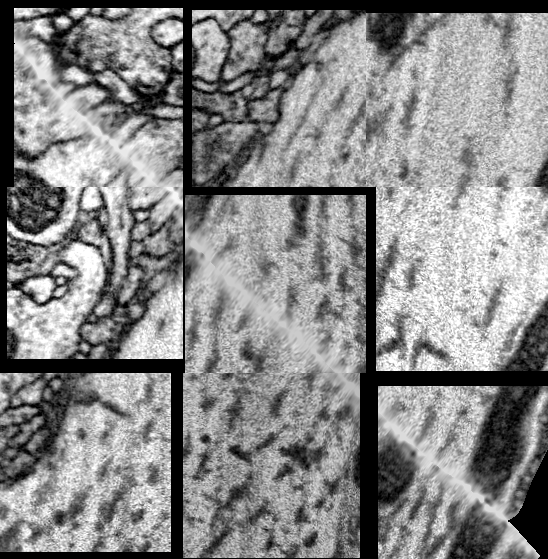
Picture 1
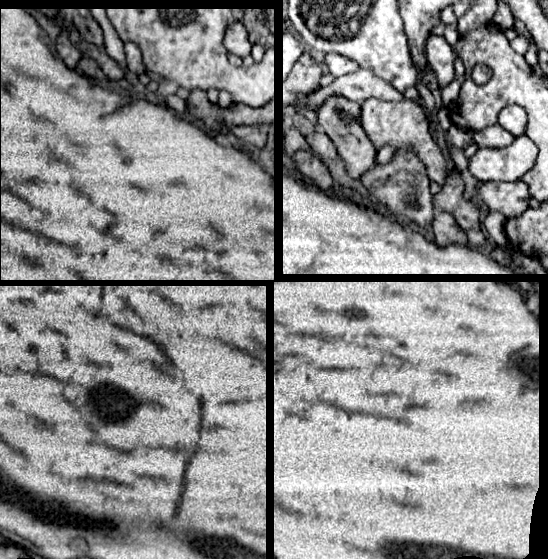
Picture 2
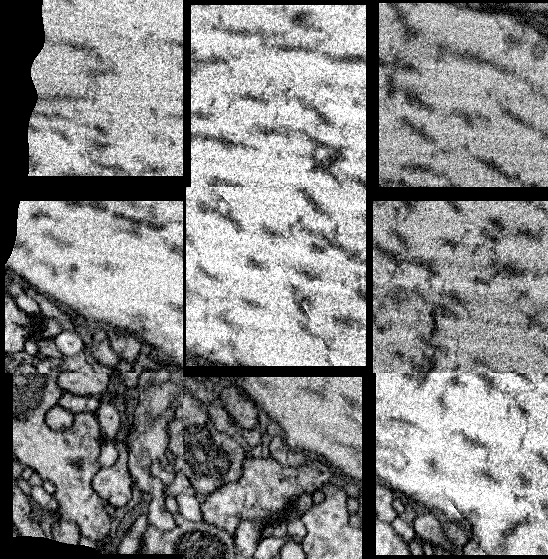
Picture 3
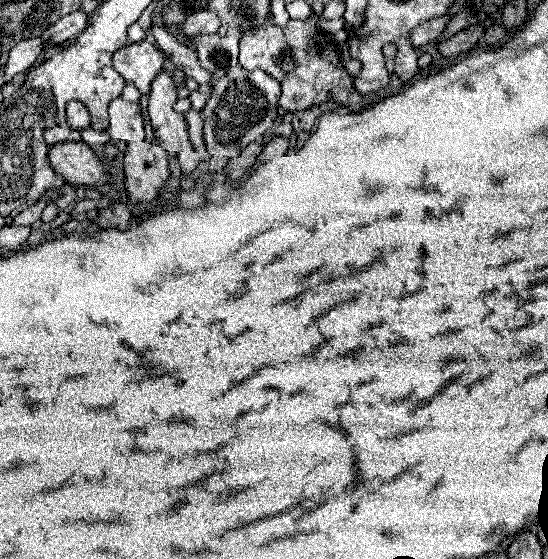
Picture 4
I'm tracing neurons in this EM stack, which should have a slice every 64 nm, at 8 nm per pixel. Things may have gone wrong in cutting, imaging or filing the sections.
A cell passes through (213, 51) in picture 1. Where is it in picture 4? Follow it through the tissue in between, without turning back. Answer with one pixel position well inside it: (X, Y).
(76, 165)

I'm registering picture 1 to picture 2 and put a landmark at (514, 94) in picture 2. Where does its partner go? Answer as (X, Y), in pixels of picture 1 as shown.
(137, 29)

